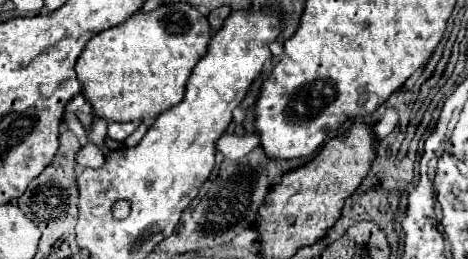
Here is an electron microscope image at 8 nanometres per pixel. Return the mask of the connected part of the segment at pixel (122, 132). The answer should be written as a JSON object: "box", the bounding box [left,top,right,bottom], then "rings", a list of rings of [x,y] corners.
{"box":[107,121,139,141],"rings":[[[129,121],[129,123],[111,123],[107,135],[113,141],[125,141],[137,127],[139,127],[139,123],[135,123],[135,121]]]}

